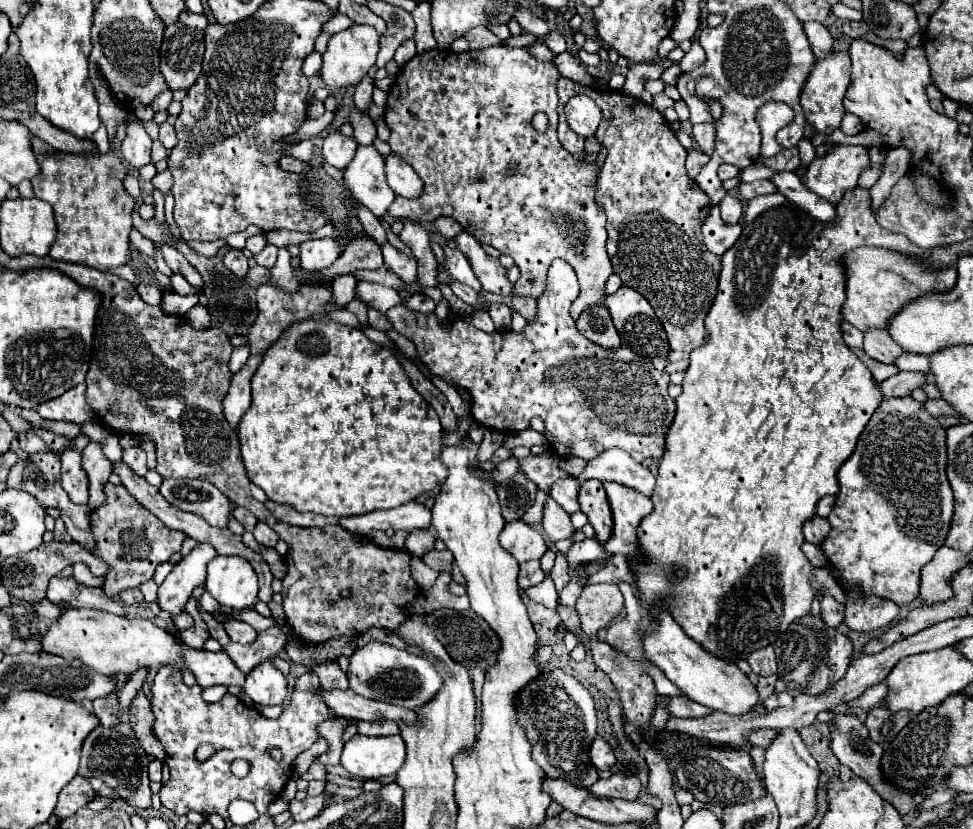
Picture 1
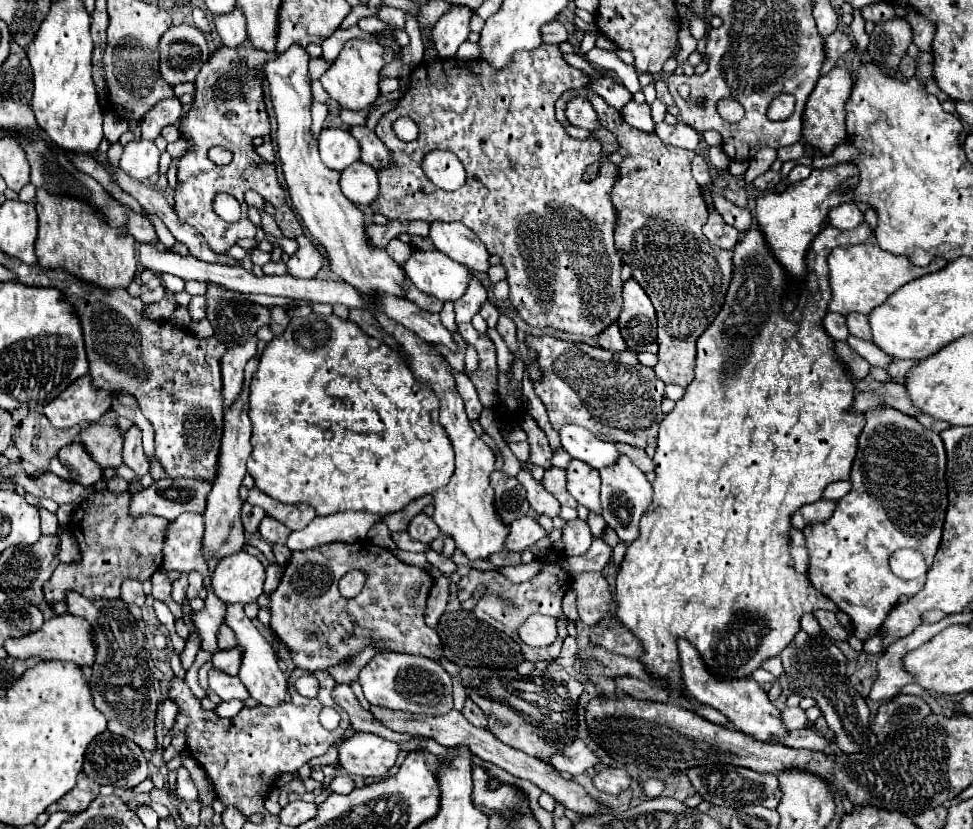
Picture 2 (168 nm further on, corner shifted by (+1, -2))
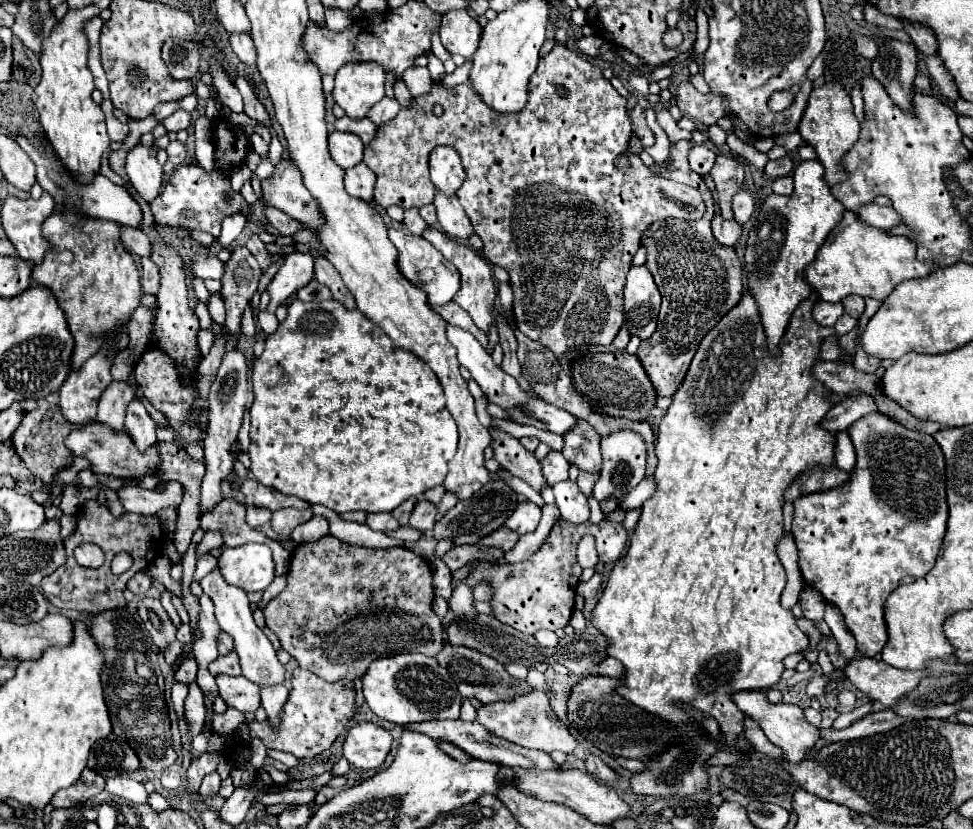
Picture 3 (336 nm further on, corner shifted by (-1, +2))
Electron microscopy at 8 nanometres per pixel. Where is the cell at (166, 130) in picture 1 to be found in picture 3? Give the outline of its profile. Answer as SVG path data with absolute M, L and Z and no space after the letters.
M177 109L173 115L169 115L165 121L163 121L163 125L165 125L165 129L167 131L181 131L181 129L187 129L187 127L191 127L191 119L193 119L193 115L189 113L189 111L183 111L183 109Z

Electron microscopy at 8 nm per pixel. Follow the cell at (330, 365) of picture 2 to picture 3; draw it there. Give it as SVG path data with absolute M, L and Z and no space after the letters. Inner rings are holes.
M295 299L289 305L287 319L265 339L265 349L255 359L253 391L249 469L255 479L283 495L321 503L337 513L353 509L365 513L393 511L405 499L441 485L447 463L455 455L457 425L445 407L443 389L433 369L411 351L397 347L359 309L349 311L335 299L321 303ZM277 363L289 379L275 369Z

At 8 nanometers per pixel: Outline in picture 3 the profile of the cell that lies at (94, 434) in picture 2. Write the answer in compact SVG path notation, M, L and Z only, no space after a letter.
M129 373L129 381L111 381L103 395L99 397L99 413L97 423L105 423L113 429L123 429L125 409L129 401L135 397L135 375Z

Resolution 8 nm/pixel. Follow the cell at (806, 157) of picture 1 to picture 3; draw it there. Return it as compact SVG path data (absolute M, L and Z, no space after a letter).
M787 175L787 177L781 177L773 183L773 193L777 195L791 195L793 193L793 177Z

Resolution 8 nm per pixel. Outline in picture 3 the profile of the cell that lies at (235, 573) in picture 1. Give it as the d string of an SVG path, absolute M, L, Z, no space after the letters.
M247 543L241 547L225 547L219 567L227 583L251 591L263 591L275 579L273 553L263 543Z

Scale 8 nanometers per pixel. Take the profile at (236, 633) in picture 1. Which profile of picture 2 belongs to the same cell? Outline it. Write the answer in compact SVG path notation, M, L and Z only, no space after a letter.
M221 625L219 633L217 633L217 645L219 645L219 649L233 649L233 647L237 647L237 639L233 637L233 631L229 631L227 625Z

